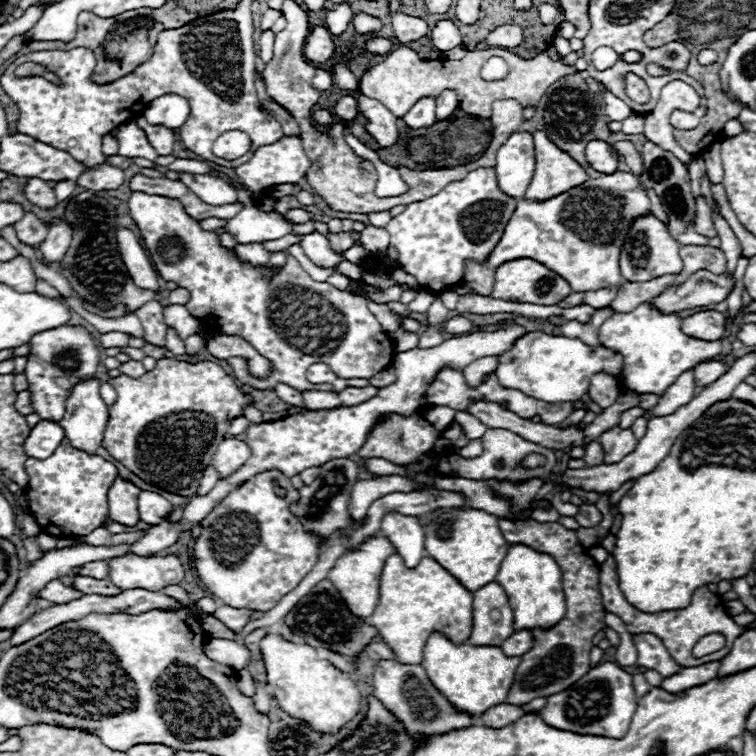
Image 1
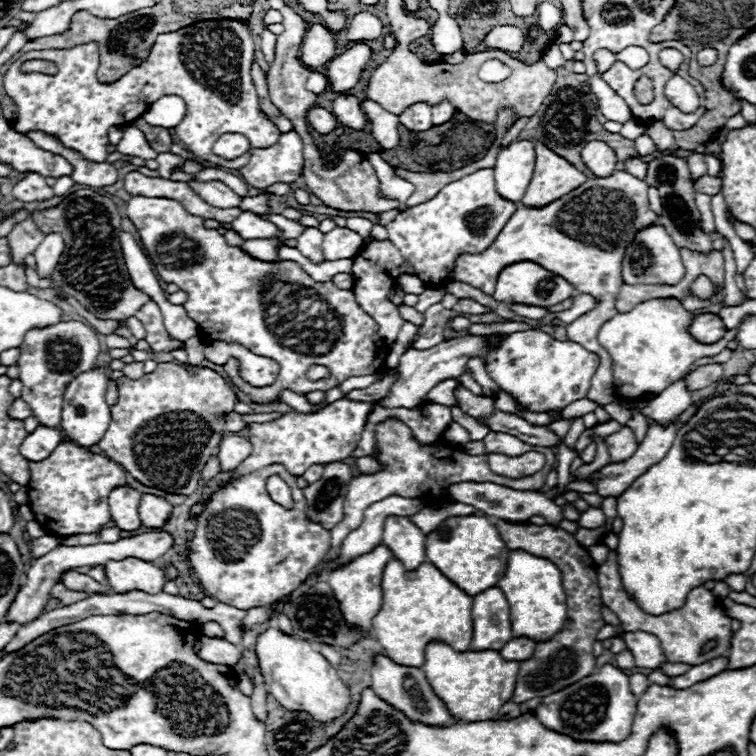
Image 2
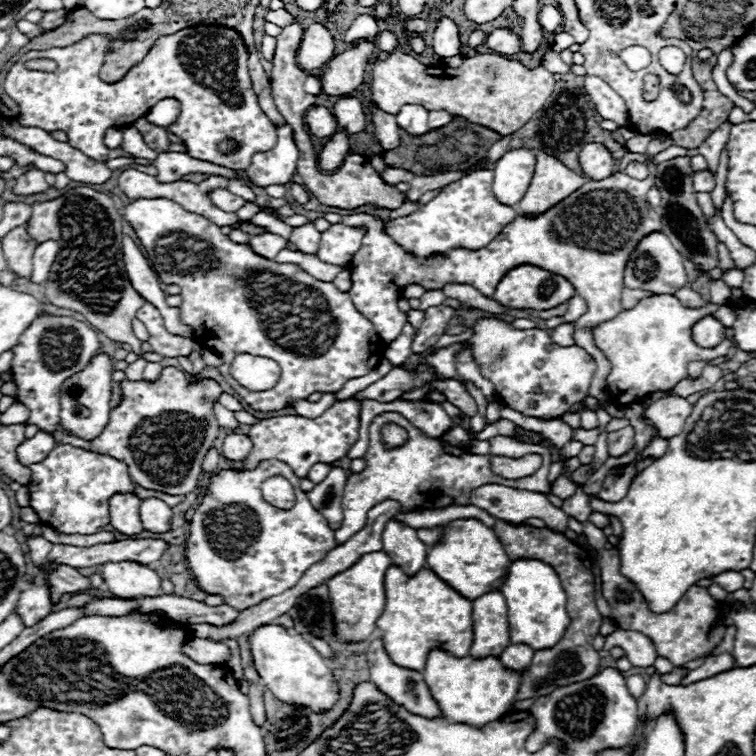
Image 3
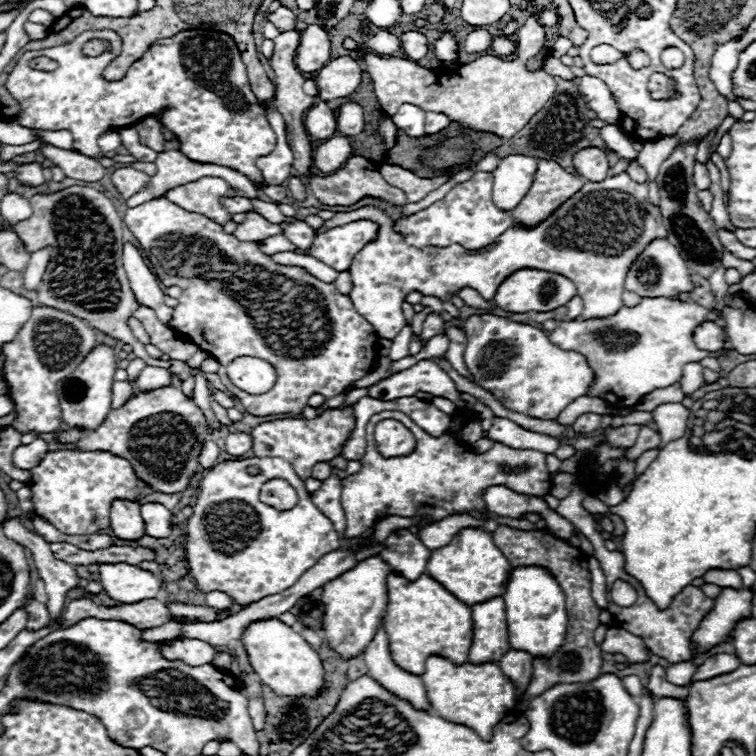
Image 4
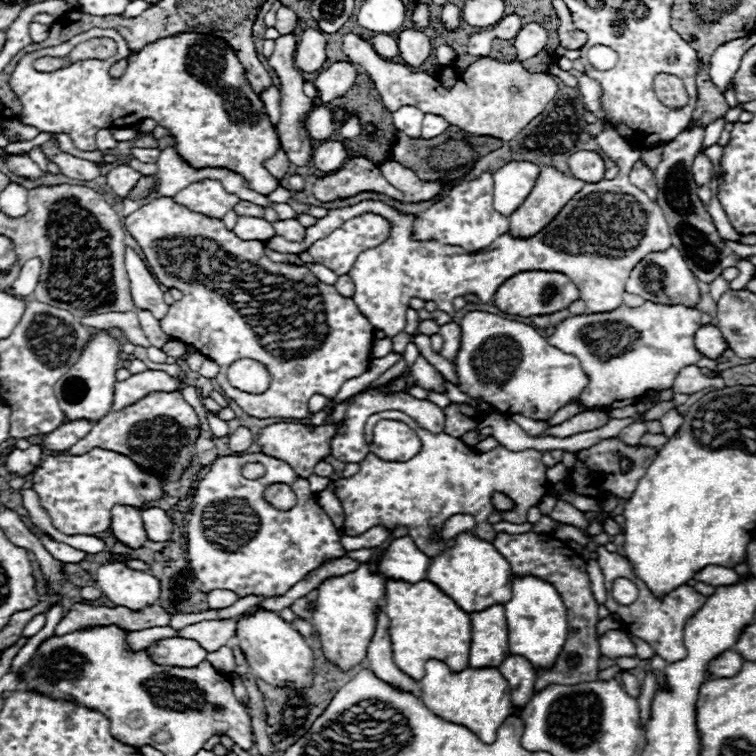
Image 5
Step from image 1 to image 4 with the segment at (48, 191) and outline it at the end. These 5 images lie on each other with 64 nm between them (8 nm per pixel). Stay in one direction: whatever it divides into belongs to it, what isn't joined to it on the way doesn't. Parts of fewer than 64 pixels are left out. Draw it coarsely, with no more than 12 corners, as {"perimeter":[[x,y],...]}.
{"perimeter":[[38,164],[16,168],[18,182],[24,186],[42,186],[46,180]]}

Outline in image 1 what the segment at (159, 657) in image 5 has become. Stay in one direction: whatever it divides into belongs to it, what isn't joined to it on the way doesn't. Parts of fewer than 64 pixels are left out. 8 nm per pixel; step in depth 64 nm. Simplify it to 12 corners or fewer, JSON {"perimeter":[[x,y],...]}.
{"perimeter":[[210,638],[208,658],[224,662],[234,670],[250,664],[250,650],[244,644]]}

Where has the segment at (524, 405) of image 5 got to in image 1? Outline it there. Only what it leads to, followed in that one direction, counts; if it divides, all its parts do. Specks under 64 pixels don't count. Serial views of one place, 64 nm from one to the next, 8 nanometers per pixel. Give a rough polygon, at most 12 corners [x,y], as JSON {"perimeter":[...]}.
{"perimeter":[[528,332],[500,356],[504,388],[576,402],[622,354]]}

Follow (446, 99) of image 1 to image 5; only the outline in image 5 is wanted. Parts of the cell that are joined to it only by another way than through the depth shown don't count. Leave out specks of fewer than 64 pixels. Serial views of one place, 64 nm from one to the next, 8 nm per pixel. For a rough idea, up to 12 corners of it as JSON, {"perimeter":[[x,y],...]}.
{"perimeter":[[426,114],[422,138],[442,134],[450,124],[436,114]]}

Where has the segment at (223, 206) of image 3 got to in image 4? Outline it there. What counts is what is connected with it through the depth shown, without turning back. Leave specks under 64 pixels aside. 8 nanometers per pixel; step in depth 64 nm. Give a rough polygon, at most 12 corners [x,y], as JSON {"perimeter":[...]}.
{"perimeter":[[242,196],[220,198],[220,204],[230,212],[254,210],[252,202]]}

